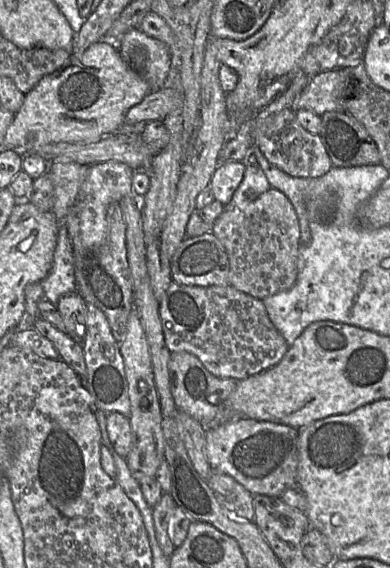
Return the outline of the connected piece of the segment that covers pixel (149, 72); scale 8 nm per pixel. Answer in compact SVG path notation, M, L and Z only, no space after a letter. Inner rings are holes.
M132 28L119 37L116 46L125 63L149 84L151 92L163 88L171 69L166 43Z

